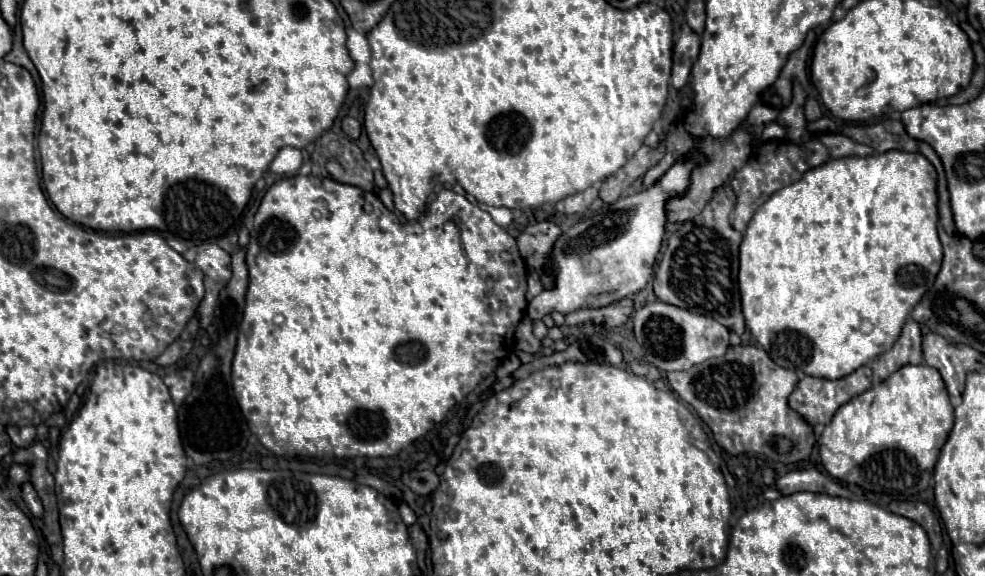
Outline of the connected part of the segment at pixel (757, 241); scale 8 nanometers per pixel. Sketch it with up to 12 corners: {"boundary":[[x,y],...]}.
{"boundary":[[922,154],[828,160],[740,244],[746,326],[838,380],[942,266]]}

